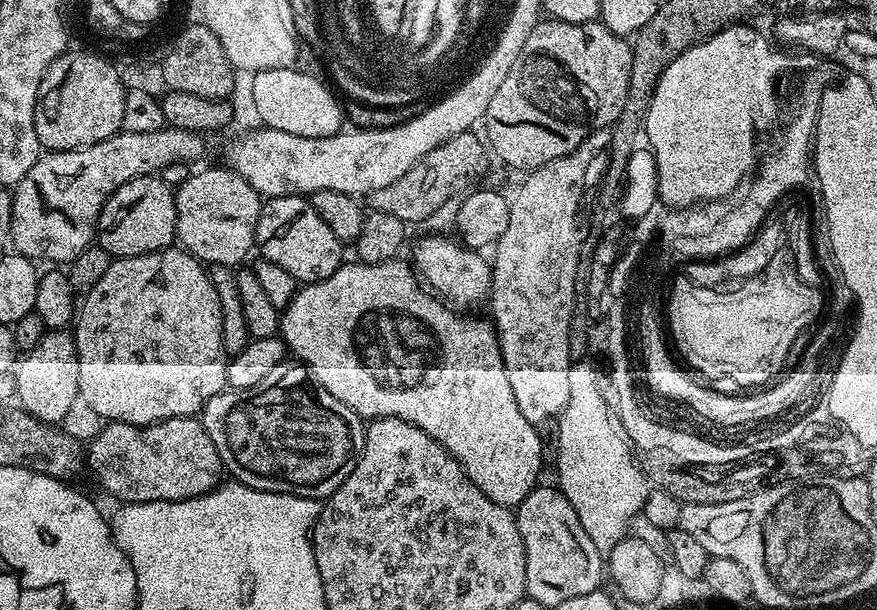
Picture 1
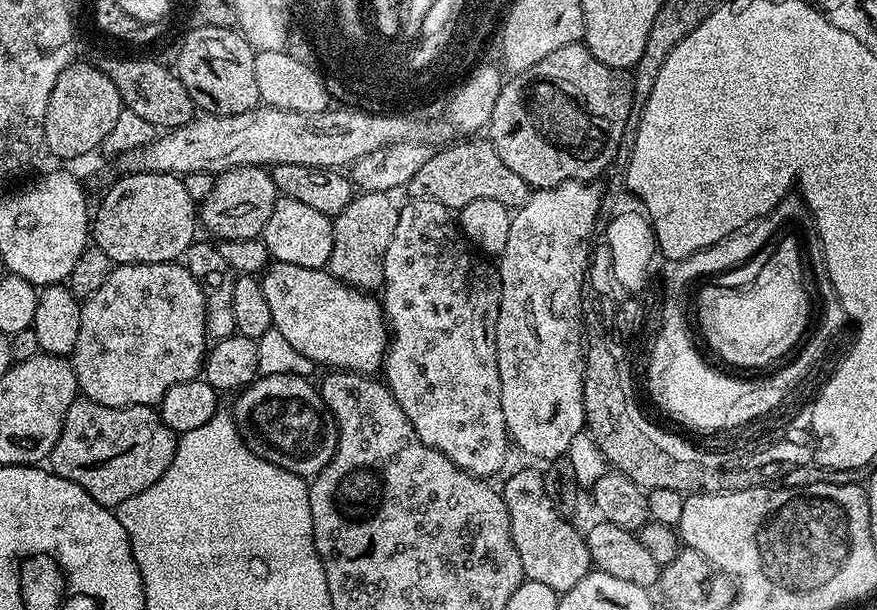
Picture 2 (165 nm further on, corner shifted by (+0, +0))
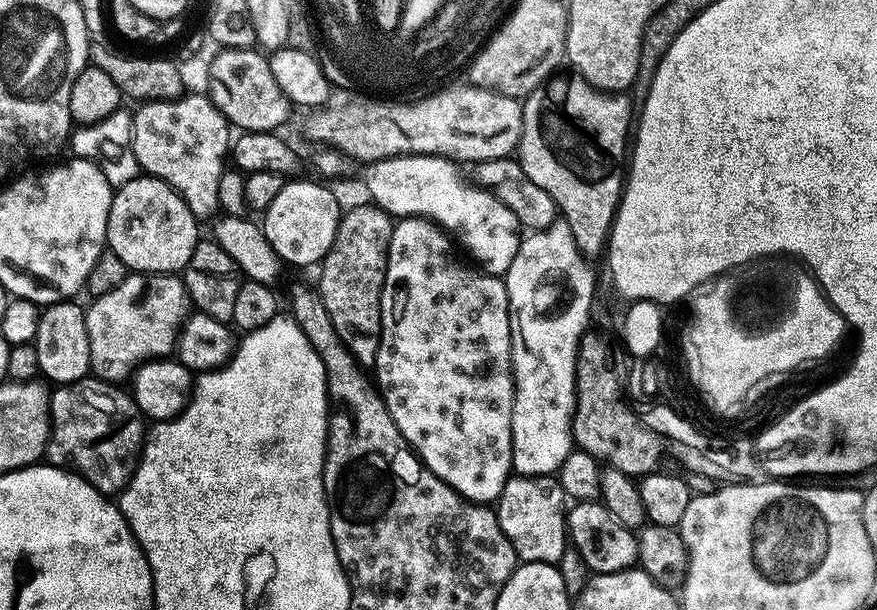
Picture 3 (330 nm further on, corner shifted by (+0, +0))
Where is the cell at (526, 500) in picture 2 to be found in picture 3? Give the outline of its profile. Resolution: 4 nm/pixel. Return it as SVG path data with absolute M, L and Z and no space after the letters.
M555 475L550 476L517 476L508 477L499 500L495 501L494 511L498 522L502 526L502 534L514 546L517 561L529 564L542 562L543 564L559 565L565 548L569 547L570 537L566 527L566 497L564 488Z

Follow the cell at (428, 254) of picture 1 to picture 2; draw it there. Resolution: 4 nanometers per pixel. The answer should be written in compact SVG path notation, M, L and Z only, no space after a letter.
M409 199L401 207L398 214L398 226L394 229L394 238L390 238L390 246L386 249L384 263L384 282L382 285L382 303L384 319L388 322L390 339L388 350L384 354L382 365L382 380L394 394L398 406L402 406L402 414L410 418L410 426L434 450L446 454L454 466L466 470L472 476L492 478L492 475L504 464L510 449L510 437L506 418L502 414L502 382L498 378L498 354L496 353L496 331L498 330L498 310L500 309L500 274L495 267L487 264L489 261L483 255L477 254L464 239L458 227L457 217L453 209L442 206L442 202L426 202L425 200Z

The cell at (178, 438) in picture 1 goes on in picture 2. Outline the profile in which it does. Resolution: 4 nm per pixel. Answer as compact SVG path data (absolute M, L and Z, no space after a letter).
M78 398L66 410L62 434L50 457L50 471L82 486L94 502L114 510L166 474L177 439L177 433L164 425L155 407L139 404L115 408Z

